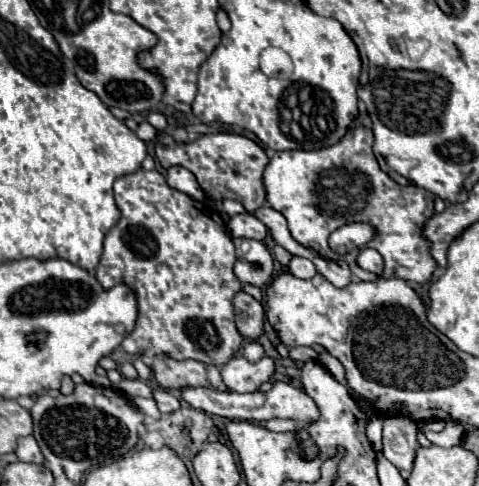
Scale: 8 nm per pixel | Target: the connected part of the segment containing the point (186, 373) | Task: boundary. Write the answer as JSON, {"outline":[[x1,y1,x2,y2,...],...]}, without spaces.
{"outline":[[160,354,154,356,150,368,158,386,166,390,178,390,182,386,204,386,204,378,212,388,226,390,226,386,222,386,220,370,216,366,206,366,204,370,204,364,198,360,174,360,166,354]]}

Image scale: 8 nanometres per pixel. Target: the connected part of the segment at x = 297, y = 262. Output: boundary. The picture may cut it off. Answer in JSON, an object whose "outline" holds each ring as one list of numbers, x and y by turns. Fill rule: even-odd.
{"outline":[[292,258,288,264,288,272,296,278,314,278,316,276,316,268,310,260,304,258]]}

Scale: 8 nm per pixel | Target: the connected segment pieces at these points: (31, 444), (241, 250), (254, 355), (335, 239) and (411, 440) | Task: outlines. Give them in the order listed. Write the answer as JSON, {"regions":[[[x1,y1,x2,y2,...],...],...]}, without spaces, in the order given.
{"regions":[[[32,436,18,440,16,456,18,456,20,462,34,462,34,464,42,464,44,462,44,456,40,452,40,446,38,446,38,442]],[[234,238,236,264,234,274,242,284,266,288,274,276,274,258,260,240]],[[248,342,248,346,244,346,242,354,248,362,258,362,260,358,264,358,264,348,258,342]],[[350,224,350,226,342,226,336,232,330,234,330,248,332,252,344,256,354,248,360,248,364,244,370,242,370,238,374,236,372,226,368,224]],[[390,416,384,420,384,456,398,470,412,470,418,448,418,422,406,416]]]}

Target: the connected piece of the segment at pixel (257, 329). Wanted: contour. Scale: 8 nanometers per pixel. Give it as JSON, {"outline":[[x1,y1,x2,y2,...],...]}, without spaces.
{"outline":[[238,292,234,296,234,312,238,332,248,340,258,340,264,334,264,308,258,300,254,300,246,292]]}

